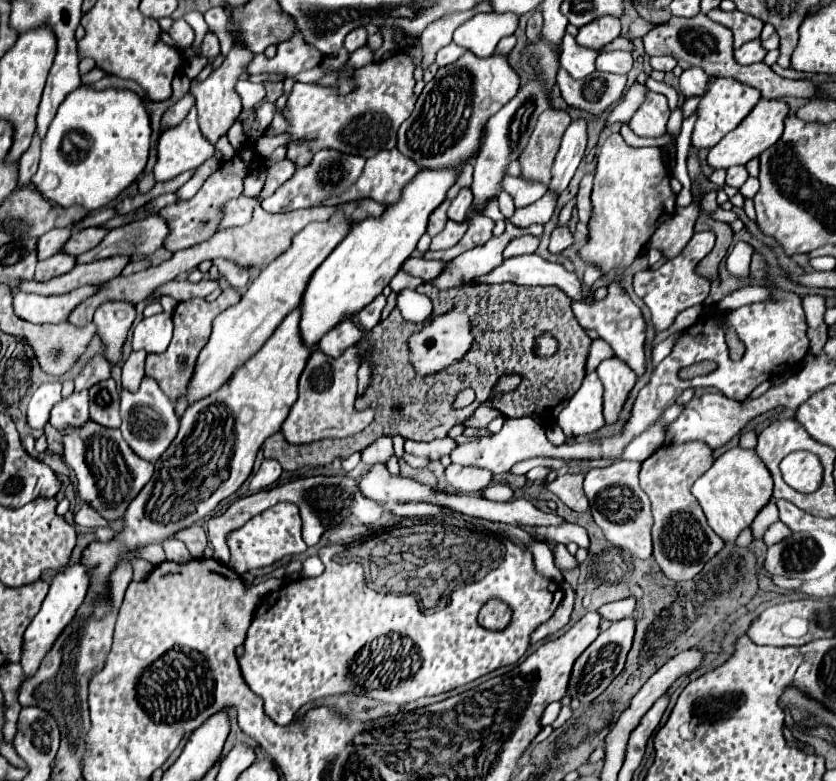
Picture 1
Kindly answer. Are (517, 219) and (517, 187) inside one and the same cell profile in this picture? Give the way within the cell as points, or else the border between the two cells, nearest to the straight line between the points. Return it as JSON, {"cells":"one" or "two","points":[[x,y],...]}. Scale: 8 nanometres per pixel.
{"cells":"two","points":[[515,208],[526,207],[526,205],[531,205],[532,203],[538,202],[538,199],[541,199],[545,194],[549,192]]}

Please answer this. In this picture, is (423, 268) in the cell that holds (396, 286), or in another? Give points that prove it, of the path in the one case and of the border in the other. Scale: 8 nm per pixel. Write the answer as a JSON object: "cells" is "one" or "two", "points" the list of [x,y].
{"cells":"two","points":[[401,268],[402,271],[405,271],[406,273],[408,273],[408,275],[419,277],[420,279],[423,279],[424,282]]}

